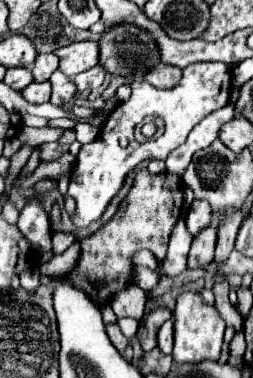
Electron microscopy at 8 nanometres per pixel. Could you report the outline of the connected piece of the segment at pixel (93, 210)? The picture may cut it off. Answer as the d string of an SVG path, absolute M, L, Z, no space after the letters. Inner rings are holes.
M194 63L184 69L178 87L168 91L156 89L146 81L134 81L130 99L118 103L118 107L104 121L98 139L82 145L78 153L68 185L68 195L76 199L76 211L71 217L73 224L77 228L84 228L100 219L110 199L122 189L126 175L134 167L148 159L166 159L178 145L186 141L188 133L192 131L192 127L196 127L196 123L200 123L208 113L222 109L226 103L230 103L230 91L230 71L224 63ZM146 117L160 117L164 121L164 133L154 141L138 145L134 139L134 127Z

